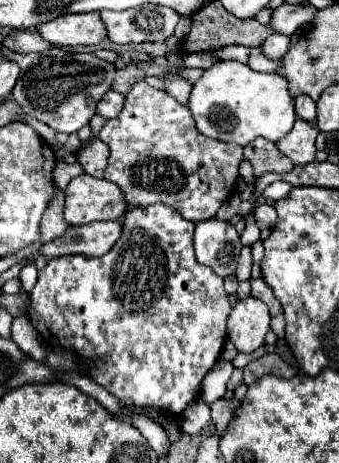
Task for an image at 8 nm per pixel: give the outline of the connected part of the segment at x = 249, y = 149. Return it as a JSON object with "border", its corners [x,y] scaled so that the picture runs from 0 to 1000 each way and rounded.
{"border":[[[755,298],[720,315],[720,346],[732,346],[743,354],[755,384],[767,384],[773,376],[791,376],[791,371],[844,376],[867,363],[855,341],[844,341],[814,320],[808,307],[791,307],[779,298]]]}

